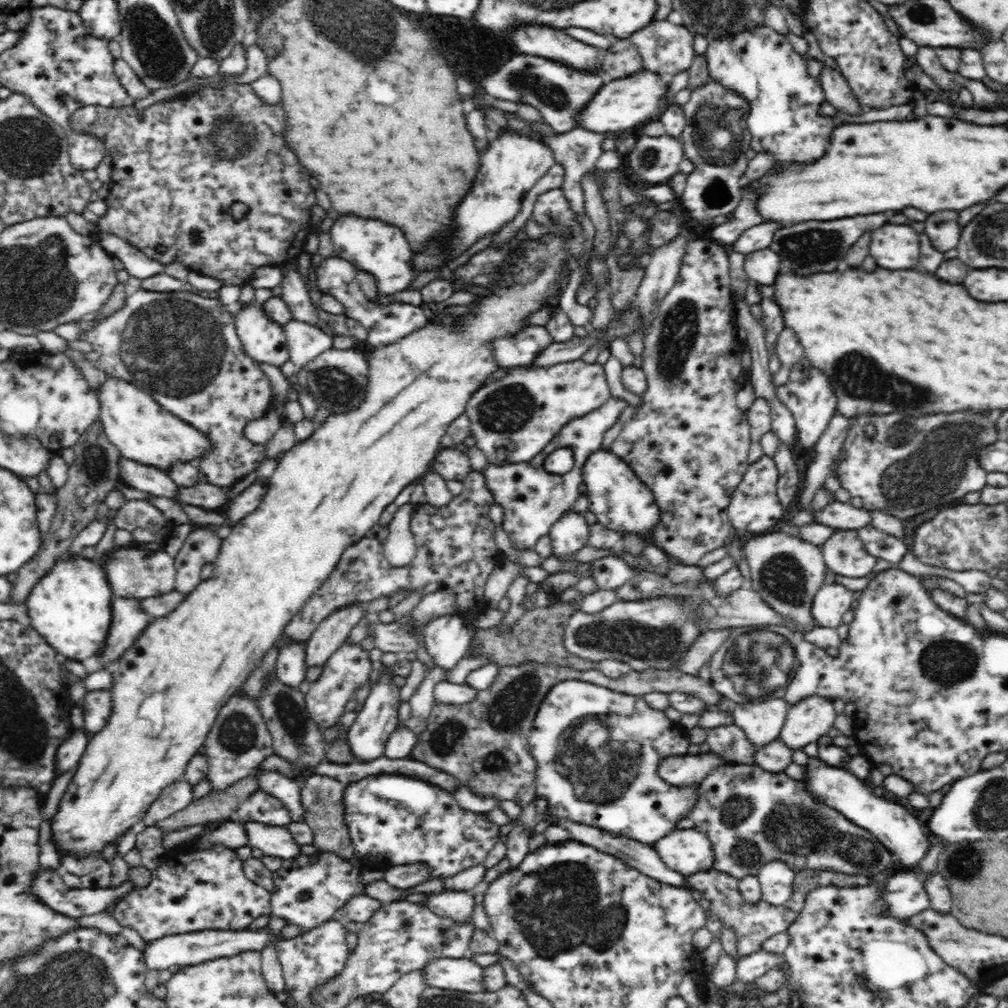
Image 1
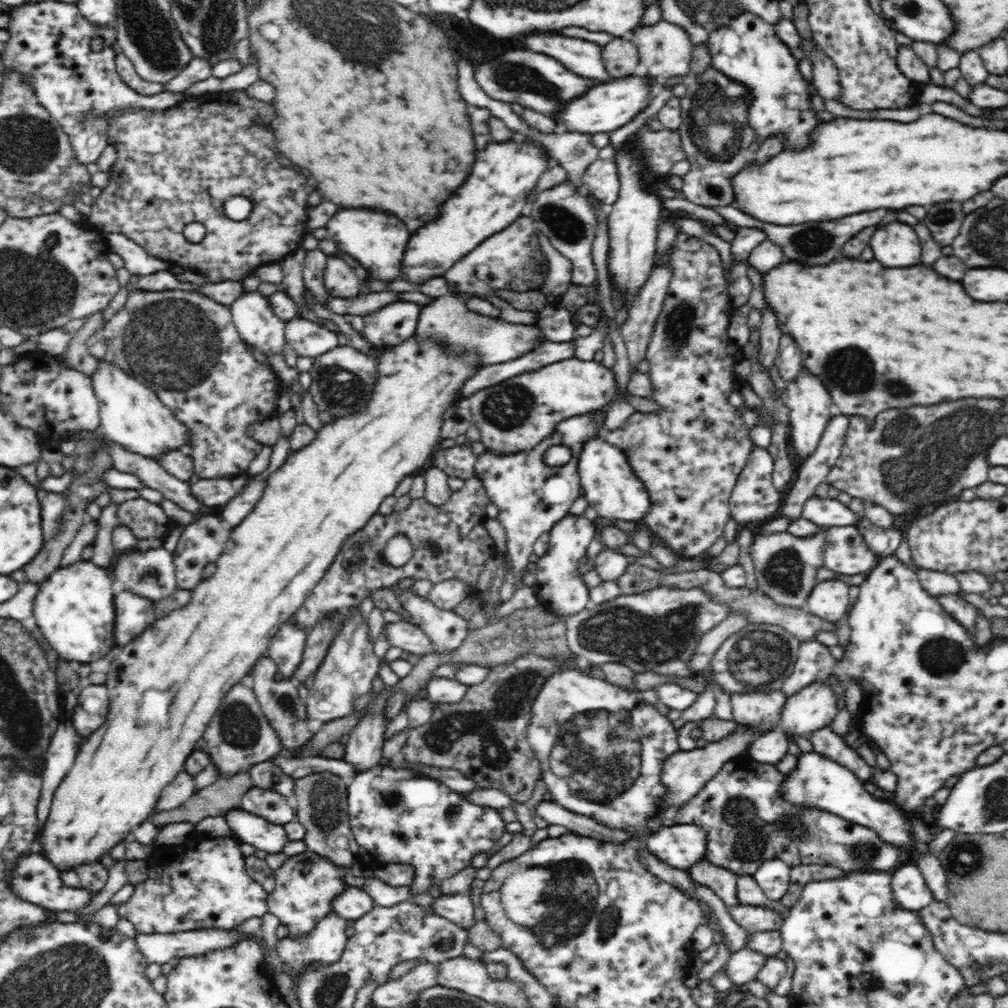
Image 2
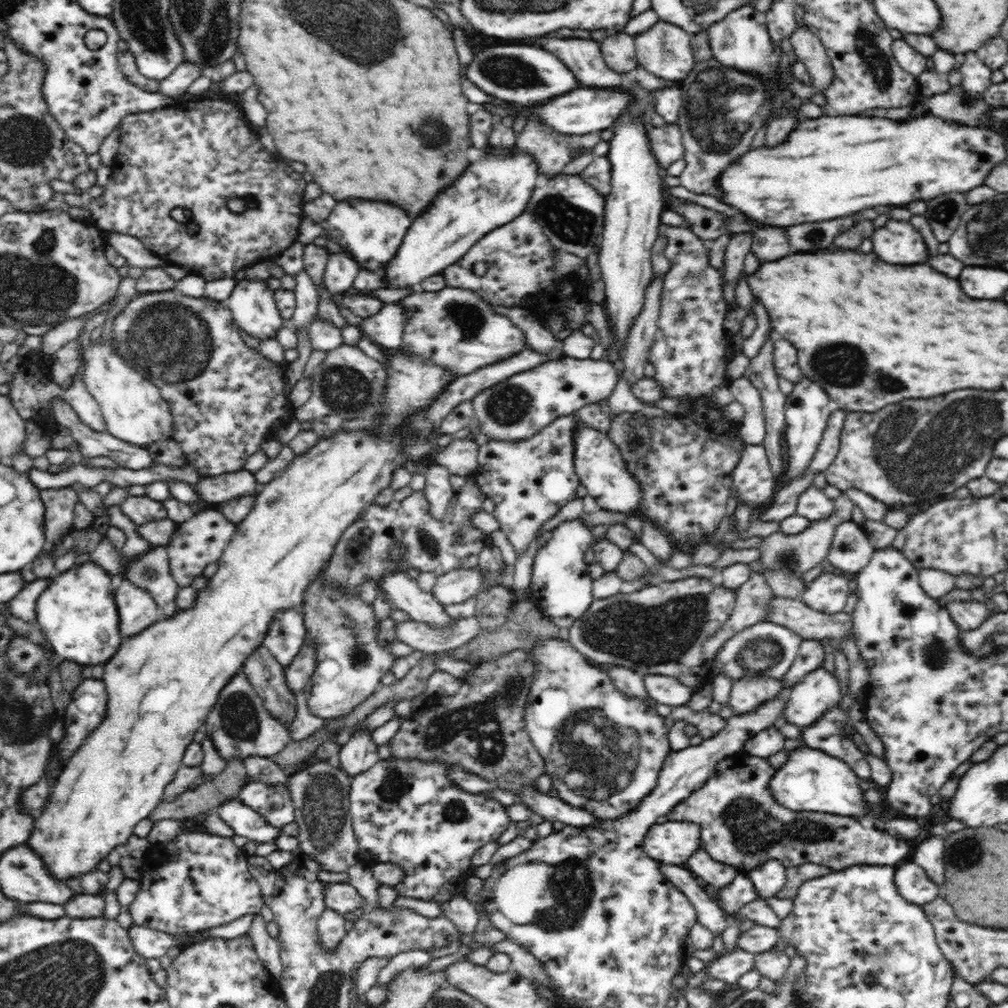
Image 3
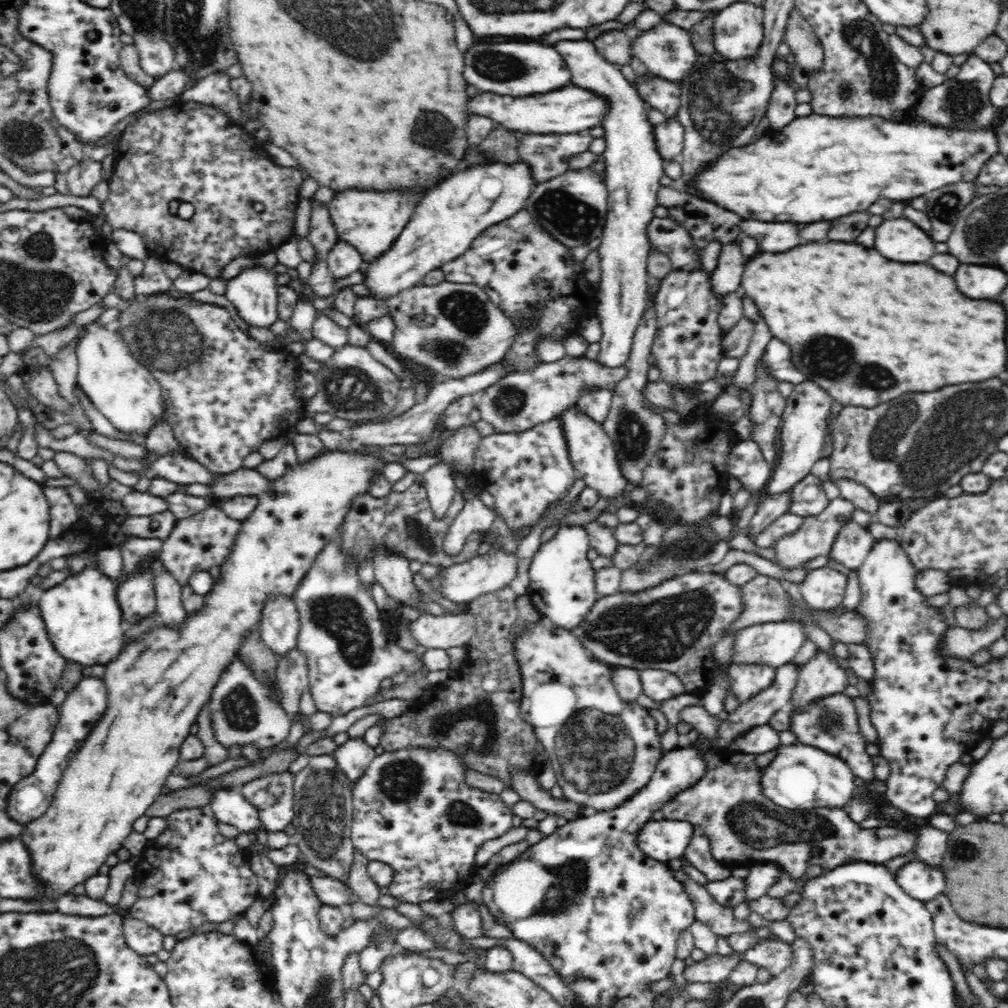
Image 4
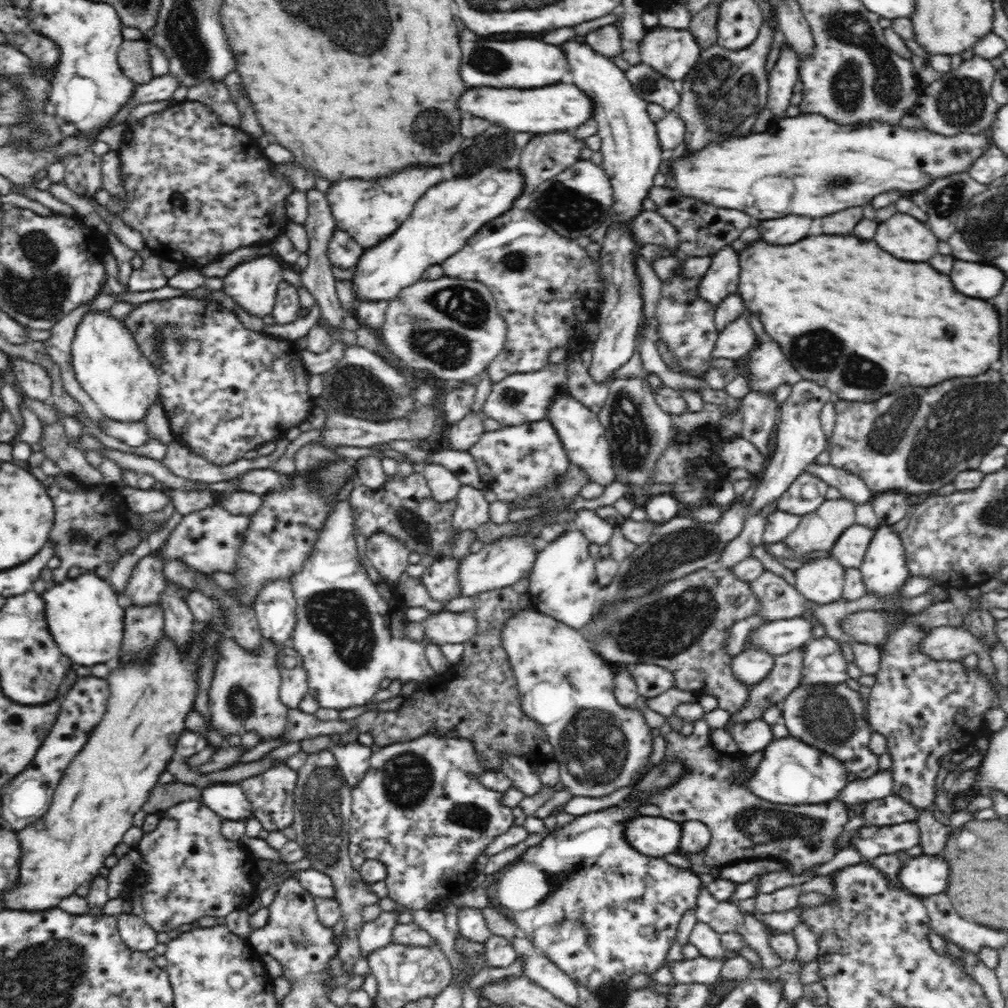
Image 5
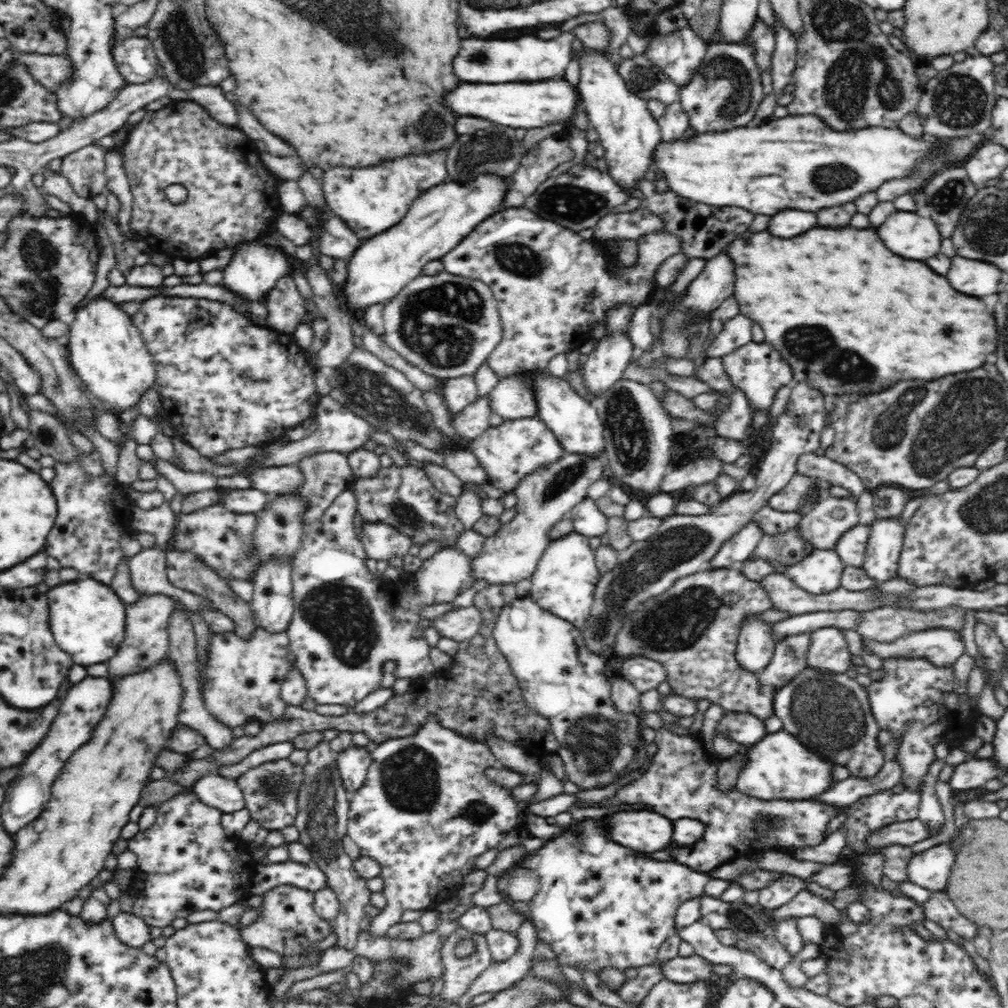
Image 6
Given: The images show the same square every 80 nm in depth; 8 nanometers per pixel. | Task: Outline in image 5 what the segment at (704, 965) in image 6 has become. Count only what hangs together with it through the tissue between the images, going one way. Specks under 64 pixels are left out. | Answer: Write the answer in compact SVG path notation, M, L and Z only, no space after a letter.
M700 955L694 960L676 961L671 968L674 983L711 985L721 977L724 959L709 959Z

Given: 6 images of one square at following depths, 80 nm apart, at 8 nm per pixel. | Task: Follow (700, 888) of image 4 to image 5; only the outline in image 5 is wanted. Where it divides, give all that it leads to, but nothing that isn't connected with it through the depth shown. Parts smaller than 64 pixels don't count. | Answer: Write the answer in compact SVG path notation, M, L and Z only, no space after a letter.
M702 888L697 896L695 915L698 921L709 924L718 933L742 935L747 946L758 953L764 968L775 969L781 966L781 958L768 944L774 932L753 913L741 913L736 903L716 900L707 888Z

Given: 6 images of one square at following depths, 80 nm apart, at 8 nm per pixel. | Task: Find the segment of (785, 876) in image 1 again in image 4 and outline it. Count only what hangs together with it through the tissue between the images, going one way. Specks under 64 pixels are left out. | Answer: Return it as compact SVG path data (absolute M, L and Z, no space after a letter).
M773 861L749 866L748 876L744 882L746 901L768 895L768 888L778 882L782 870L783 868Z

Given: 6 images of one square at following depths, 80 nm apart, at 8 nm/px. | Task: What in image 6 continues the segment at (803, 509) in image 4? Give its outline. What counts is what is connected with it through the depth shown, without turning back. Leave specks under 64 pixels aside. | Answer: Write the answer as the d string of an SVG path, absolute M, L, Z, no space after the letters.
M796 473L782 491L778 491L773 498L769 499L768 506L779 512L798 513L803 508L807 497L814 497L817 494L816 486L815 478Z

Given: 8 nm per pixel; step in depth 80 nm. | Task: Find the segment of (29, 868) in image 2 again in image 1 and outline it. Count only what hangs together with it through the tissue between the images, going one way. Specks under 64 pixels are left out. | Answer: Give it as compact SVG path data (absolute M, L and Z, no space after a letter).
M42 867L36 872L36 878L30 886L30 893L36 895L42 903L46 903L46 906L54 910L55 913L65 914L72 918L80 918L80 916L92 916L92 914L98 914L98 912L104 912L112 906L112 902L124 898L128 892L132 892L135 886L131 881L123 882L117 887L102 887L101 889L86 889L86 888L69 888L62 881L62 871L50 871L49 869L43 869Z

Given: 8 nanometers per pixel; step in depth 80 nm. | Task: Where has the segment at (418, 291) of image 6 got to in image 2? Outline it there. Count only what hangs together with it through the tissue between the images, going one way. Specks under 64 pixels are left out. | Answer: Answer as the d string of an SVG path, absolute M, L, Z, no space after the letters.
M454 296L436 298L430 306L426 306L422 310L418 330L416 330L416 338L424 340L424 332L426 332L426 338L430 334L448 338L448 348L454 350L454 352L476 350L482 358L476 363L482 363L482 366L518 360L518 358L522 358L522 356L537 348L540 344L540 336L543 336L542 331L538 329L536 324L514 324L501 320L499 317L488 318L486 315L480 316L480 314L474 314L474 312L468 312L466 302L462 298L454 298Z

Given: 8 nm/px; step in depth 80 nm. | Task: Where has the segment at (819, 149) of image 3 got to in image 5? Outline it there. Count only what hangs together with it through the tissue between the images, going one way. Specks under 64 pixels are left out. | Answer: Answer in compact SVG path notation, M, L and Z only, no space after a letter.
M810 113L774 121L771 126L774 126L772 130L766 130L762 134L716 142L690 158L674 160L671 162L672 170L678 182L678 188L675 190L702 203L710 202L717 207L741 210L758 220L782 218L788 214L820 218L852 206L864 206L874 196L888 190L900 190L902 194L910 194L924 190L938 178L968 172L970 166L992 146L987 133L946 136L928 129L908 130L876 120L854 126L840 126L821 114Z

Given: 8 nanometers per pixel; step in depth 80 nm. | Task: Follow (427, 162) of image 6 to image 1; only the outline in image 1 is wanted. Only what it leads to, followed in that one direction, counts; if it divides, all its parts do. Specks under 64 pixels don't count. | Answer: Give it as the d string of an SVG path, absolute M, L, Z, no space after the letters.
M342 216L334 220L329 231L332 239L333 254L351 262L358 270L372 274L379 295L394 295L409 289L410 282L417 277L410 266L410 246L400 230L378 220L362 220L354 216Z

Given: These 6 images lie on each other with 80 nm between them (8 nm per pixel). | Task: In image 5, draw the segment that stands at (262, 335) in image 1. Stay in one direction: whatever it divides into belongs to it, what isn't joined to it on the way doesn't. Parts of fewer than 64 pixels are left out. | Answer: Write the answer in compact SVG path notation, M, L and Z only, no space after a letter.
M273 254L256 257L240 263L222 278L223 290L236 304L244 306L246 312L262 319L264 316L272 314L272 308L274 308L277 298L277 289L282 282L282 272L284 272L282 261Z

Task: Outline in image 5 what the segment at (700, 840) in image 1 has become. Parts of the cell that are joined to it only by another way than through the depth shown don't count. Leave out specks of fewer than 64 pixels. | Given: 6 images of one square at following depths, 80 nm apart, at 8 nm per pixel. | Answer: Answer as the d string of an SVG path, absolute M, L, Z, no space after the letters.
M640 815L628 820L624 839L640 854L663 860L666 854L680 853L682 825L667 818Z

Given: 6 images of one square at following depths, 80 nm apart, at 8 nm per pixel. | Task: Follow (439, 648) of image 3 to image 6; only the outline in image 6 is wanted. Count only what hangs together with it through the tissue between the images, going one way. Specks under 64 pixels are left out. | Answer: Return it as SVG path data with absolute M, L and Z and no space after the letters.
M471 605L457 608L431 620L432 628L441 638L448 638L458 643L477 636L482 624L480 611Z

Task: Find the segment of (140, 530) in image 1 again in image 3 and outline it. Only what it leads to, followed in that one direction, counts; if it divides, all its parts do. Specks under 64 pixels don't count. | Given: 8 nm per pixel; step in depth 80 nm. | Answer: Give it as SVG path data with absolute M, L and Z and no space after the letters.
M146 495L129 496L120 502L122 513L126 514L136 527L167 518L167 510L161 502L155 502Z

